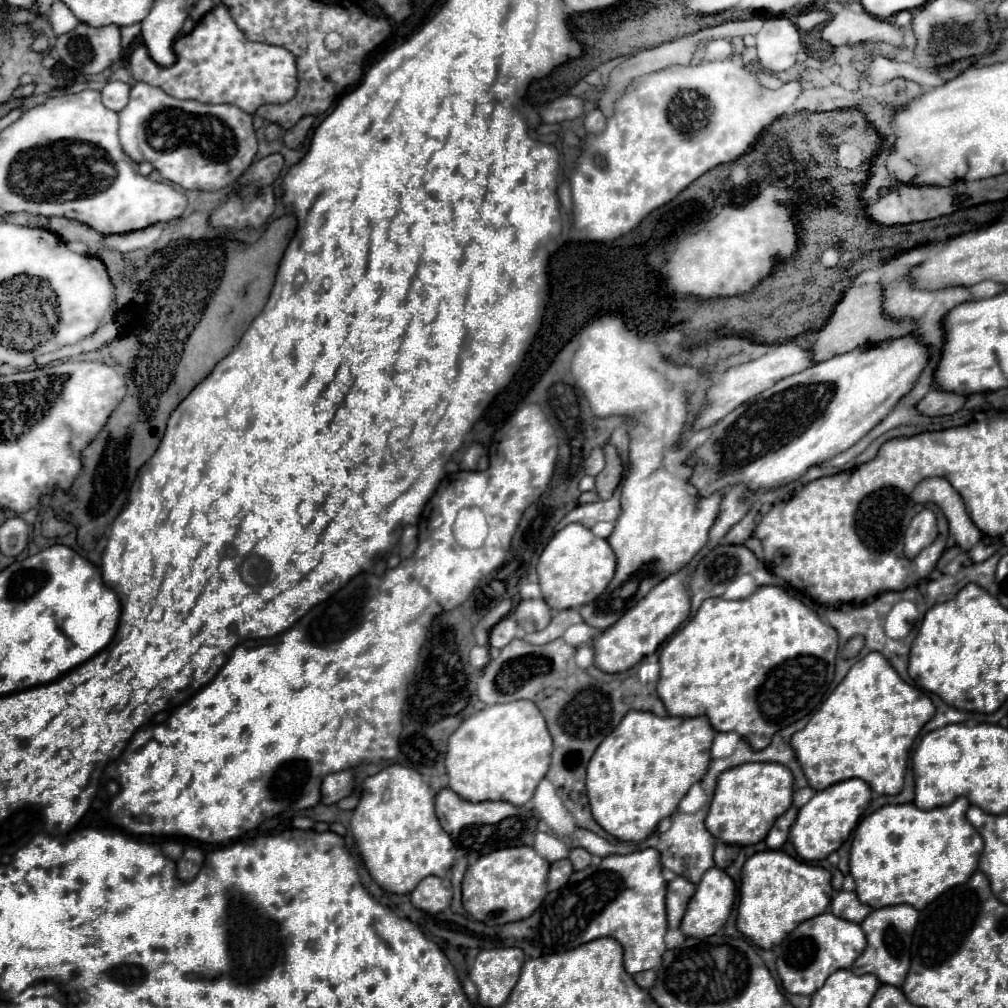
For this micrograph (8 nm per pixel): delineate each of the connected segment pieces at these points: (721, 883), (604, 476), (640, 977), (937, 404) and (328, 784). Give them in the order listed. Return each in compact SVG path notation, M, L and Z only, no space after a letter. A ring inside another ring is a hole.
M710 868L696 886L696 894L690 898L680 930L686 938L708 938L716 934L734 904L734 882L718 868Z
M606 444L604 454L606 454L606 468L596 476L596 492L600 500L608 500L612 496L622 476L622 462L618 458L616 448L612 444Z
M646 970L646 972L638 972L634 974L634 982L640 986L640 988L650 988L656 980L656 972L654 970Z
M932 388L918 404L918 408L926 416L944 416L944 414L958 412L960 408L964 408L964 404L966 404L966 396Z
M342 770L342 772L328 774L322 780L322 788L320 788L322 804L330 806L330 804L336 804L338 800L350 796L352 782L354 782L354 778L352 778L352 772L350 770Z

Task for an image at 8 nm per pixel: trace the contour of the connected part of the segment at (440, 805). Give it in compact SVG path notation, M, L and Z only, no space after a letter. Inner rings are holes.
M444 788L436 794L436 816L442 828L450 834L456 848L474 862L476 858L500 848L534 846L534 834L538 830L538 818L530 808L520 808L510 802L466 802L452 790Z

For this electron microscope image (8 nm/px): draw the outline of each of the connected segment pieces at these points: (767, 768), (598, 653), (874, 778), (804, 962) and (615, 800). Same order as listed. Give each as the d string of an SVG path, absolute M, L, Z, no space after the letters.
M754 762L730 768L720 774L706 816L706 828L714 838L732 846L750 846L766 838L780 814L792 804L792 772L774 762Z
M684 570L668 576L658 586L654 586L646 594L646 598L642 598L642 602L638 602L626 614L622 614L622 618L614 622L610 630L598 634L594 638L594 666L608 674L626 672L634 664L638 664L644 656L656 652L656 648L670 634L674 634L690 614L690 594L684 586L684 578L686 578Z
M870 652L850 668L844 680L836 686L836 690L828 696L828 700L820 706L820 710L810 718L806 728L792 736L790 744L796 752L796 758L804 770L810 788L814 790L824 790L834 782L860 778L876 794L898 794L904 784L910 746L918 736L918 732L922 730L922 726L932 716L934 716L934 704L926 696L926 692L906 684L880 652Z
M830 912L814 916L798 924L788 938L776 948L776 970L782 986L790 994L814 994L830 974L850 968L858 954L866 948L866 936L856 922L846 922Z
M630 710L622 722L602 740L588 764L586 792L592 808L594 820L612 836L622 842L642 842L656 832L656 826L662 818L670 816L684 794L694 786L710 764L710 744L714 730L706 716L698 718L674 718L674 716L656 716L652 712Z

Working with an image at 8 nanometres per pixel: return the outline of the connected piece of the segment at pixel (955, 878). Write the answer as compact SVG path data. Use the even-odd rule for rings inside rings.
M962 796L962 798L956 798L948 806L940 806L932 810L920 810L912 802L910 804L886 804L880 810L866 816L858 824L854 838L852 838L852 846L850 846L850 874L856 882L858 898L866 902L870 908L896 906L898 902L906 902L914 906L916 910L924 910L942 892L962 882L968 882L968 878L978 866L978 858L984 848L980 834L968 824L964 816L968 806L970 802Z

